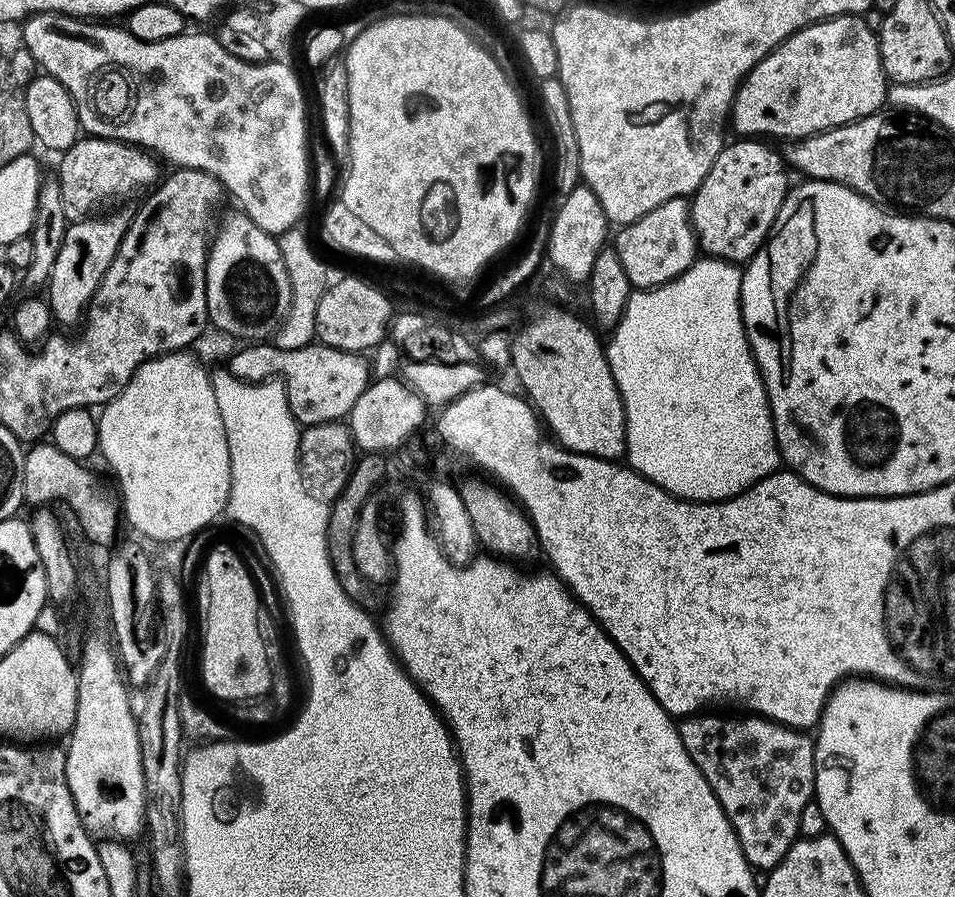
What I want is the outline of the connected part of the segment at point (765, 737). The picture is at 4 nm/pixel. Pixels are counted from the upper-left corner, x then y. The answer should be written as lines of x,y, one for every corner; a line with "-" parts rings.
712,714
685,716
679,721
678,727
680,729
680,737
682,738
682,746
686,746
686,754
690,754
694,766
698,766
698,770
702,770
702,774
706,778
710,790
714,790
714,794
718,798
718,802
722,806
722,810
726,814
726,818
738,838
740,849
748,860
748,863
756,870
760,870
760,868
764,868
763,870
774,869
778,866
778,862
782,862
782,858
786,858
790,846
796,843
800,836
798,818
802,818
803,808
813,803
814,800
814,793
816,791
816,746
813,737
807,731
798,728
788,728
784,724
767,720
765,716
748,714
743,717
745,720
727,720
724,716
708,715

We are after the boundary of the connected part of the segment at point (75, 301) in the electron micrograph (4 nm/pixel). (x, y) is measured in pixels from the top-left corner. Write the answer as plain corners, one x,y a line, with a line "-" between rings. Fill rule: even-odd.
131,211
104,215
93,214
86,220
69,223
66,238
62,238
62,250
58,250
58,258
54,258
54,270
48,275
46,285
46,299
57,325
79,325
83,321
88,304
98,290
106,270
110,270
110,262
114,262
114,254
133,217

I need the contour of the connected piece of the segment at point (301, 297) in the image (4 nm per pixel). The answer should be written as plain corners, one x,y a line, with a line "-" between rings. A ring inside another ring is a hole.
297,226
279,233
277,237
279,253
282,254
287,277
290,278
292,304
287,318
280,324
274,334
274,343
280,351
300,349
313,343
316,332
318,302
321,301
321,296
330,283
330,275
328,276
325,264
314,254
301,230
302,228

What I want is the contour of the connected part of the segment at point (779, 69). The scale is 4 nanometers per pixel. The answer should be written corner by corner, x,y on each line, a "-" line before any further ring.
859,15
834,16
831,20
817,20
815,24
798,29
773,52
766,54
758,66
748,71
732,100
730,124
744,138
781,136
784,142
800,140
815,132
825,132
827,128
837,128
881,111
885,107
889,87
880,61
877,33
873,29
871,32
867,22

